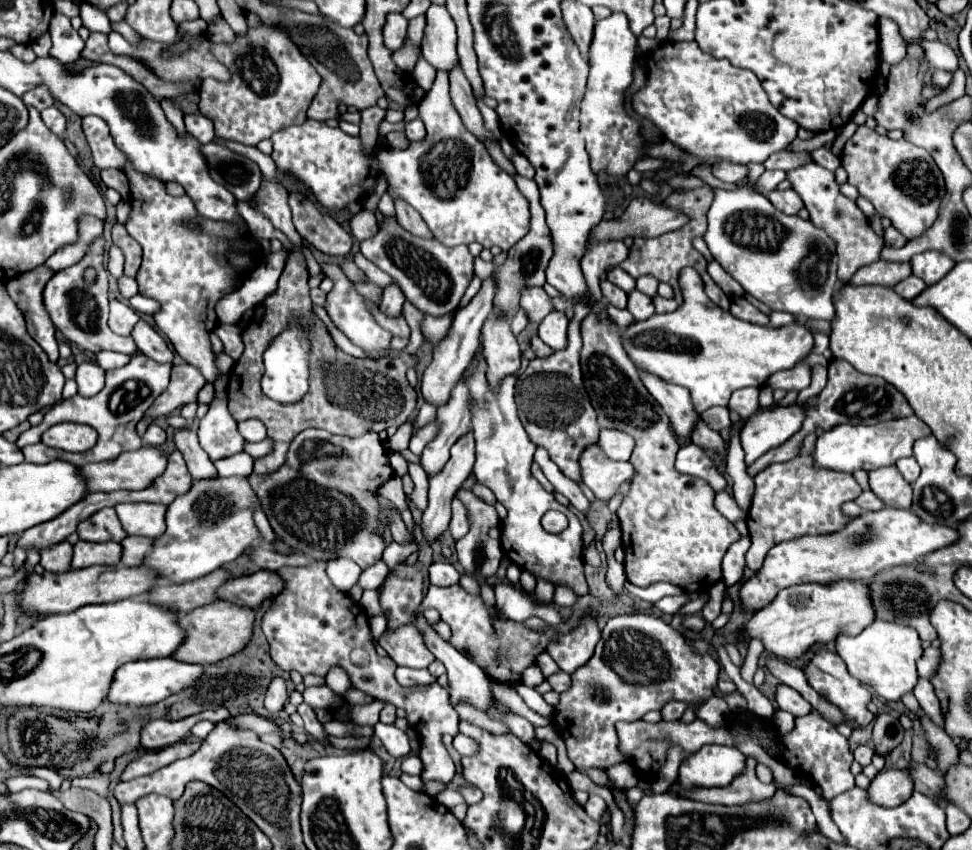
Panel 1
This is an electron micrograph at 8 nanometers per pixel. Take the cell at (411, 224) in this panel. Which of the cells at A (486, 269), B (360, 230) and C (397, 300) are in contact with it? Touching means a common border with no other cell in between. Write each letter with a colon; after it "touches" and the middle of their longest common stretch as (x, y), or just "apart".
A: apart
B: apart
C: apart

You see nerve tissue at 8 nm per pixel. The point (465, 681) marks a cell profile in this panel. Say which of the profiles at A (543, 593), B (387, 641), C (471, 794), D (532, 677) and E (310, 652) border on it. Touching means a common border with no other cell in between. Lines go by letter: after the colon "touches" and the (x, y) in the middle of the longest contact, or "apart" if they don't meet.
A: apart
B: touches (424, 640)
C: apart
D: apart
E: touches (449, 698)

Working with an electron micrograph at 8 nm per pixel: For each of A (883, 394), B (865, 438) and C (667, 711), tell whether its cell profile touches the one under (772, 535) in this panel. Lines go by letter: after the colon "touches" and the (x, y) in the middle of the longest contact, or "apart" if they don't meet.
A: touches (775, 462)
B: touches (826, 467)
C: apart

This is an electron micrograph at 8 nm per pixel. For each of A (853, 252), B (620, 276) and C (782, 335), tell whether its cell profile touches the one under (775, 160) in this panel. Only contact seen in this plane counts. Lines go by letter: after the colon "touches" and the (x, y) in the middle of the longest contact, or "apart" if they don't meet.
A: touches (798, 165)
B: apart
C: apart

